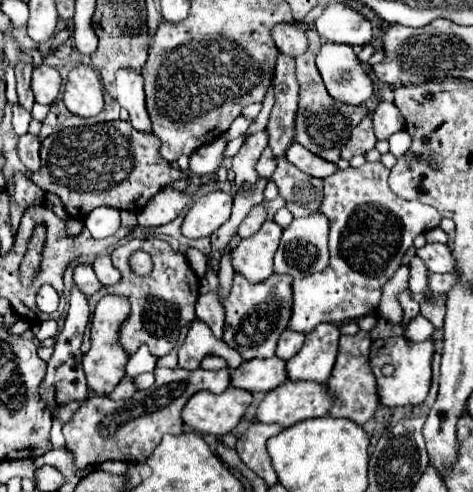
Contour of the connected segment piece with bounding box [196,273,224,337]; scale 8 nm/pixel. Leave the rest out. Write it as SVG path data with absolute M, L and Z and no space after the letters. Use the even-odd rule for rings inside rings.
M208 273L206 281L210 285L210 291L206 295L200 295L196 303L196 319L204 321L216 337L222 337L222 327L224 327L224 307L218 301L218 275Z

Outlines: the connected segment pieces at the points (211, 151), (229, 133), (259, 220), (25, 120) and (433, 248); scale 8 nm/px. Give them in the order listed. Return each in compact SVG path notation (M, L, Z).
M218 137L210 145L202 145L200 149L196 149L192 153L192 161L190 161L188 171L192 175L200 175L200 177L208 175L208 173L214 173L222 165L222 151L224 151L224 147L226 147L224 137Z
M239 116L237 119L235 119L230 128L224 133L227 142L245 134L251 123L252 121L248 121L248 119L244 119L242 116Z
M256 205L256 207L252 207L252 211L244 217L244 221L240 223L236 235L238 235L238 237L252 237L252 235L260 229L260 225L262 225L264 221L266 221L266 211L264 211L262 205Z
M16 103L14 107L12 107L12 125L14 125L14 131L18 133L18 135L24 135L26 131L28 131L28 125L30 125L30 121L32 121L32 117L30 117L30 113L26 111L26 109L22 109L20 107L20 103Z
M428 243L422 249L418 249L416 255L424 259L426 267L432 273L454 273L456 271L456 259L452 257L452 251L448 245Z

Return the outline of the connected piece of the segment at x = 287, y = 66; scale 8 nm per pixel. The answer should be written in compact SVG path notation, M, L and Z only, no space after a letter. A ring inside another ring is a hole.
M278 53L274 69L276 103L268 119L268 147L274 155L284 155L294 141L294 119L298 109L298 81L294 73L294 57Z

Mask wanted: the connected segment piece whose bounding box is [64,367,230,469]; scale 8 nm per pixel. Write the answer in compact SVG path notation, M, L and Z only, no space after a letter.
M156 367L156 381L150 389L134 393L132 399L126 403L112 403L102 405L102 397L92 395L88 397L86 405L78 409L78 413L64 425L66 447L76 455L76 467L84 469L88 465L100 465L104 461L126 461L138 463L146 461L154 447L160 443L162 435L180 435L184 423L180 419L182 407L186 401L198 391L212 391L222 393L230 385L228 369L220 371L186 371L176 367L174 369Z

